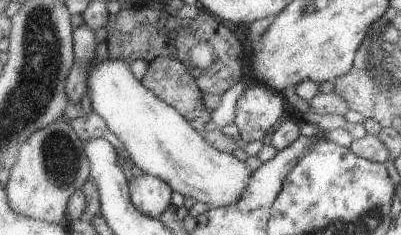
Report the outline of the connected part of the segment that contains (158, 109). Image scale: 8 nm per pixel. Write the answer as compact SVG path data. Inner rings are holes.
M94 57L92 65L88 65L86 89L88 89L86 94L90 98L92 112L102 117L105 120L107 131L114 133L123 143L132 165L142 169L146 175L152 175L168 183L172 191L184 195L186 199L190 197L196 201L202 201L210 208L228 207L240 199L251 176L246 163L230 152L214 149L174 107L164 103L134 77L128 62L109 57L106 59Z

